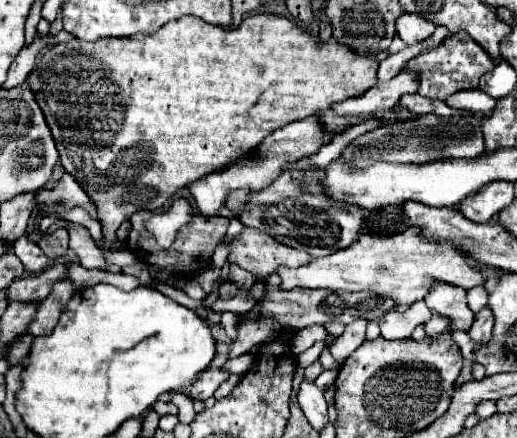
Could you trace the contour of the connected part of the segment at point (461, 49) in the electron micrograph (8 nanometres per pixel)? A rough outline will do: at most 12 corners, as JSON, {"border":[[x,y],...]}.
{"border":[[465,30],[411,58],[421,96],[477,88],[495,66]]}

